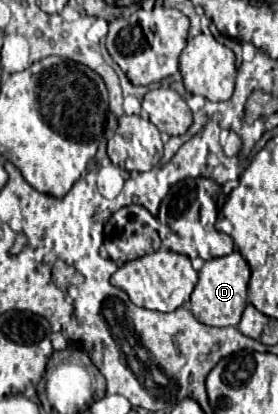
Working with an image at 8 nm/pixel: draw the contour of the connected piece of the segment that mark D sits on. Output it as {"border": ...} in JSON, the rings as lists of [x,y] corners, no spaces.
{"border":[[[234,251],[230,255],[204,261],[198,275],[200,275],[200,279],[192,291],[194,317],[200,323],[212,325],[212,327],[238,325],[242,311],[246,307],[246,289],[248,289],[248,279],[250,279],[250,267],[248,267],[246,259],[238,251]]]}

